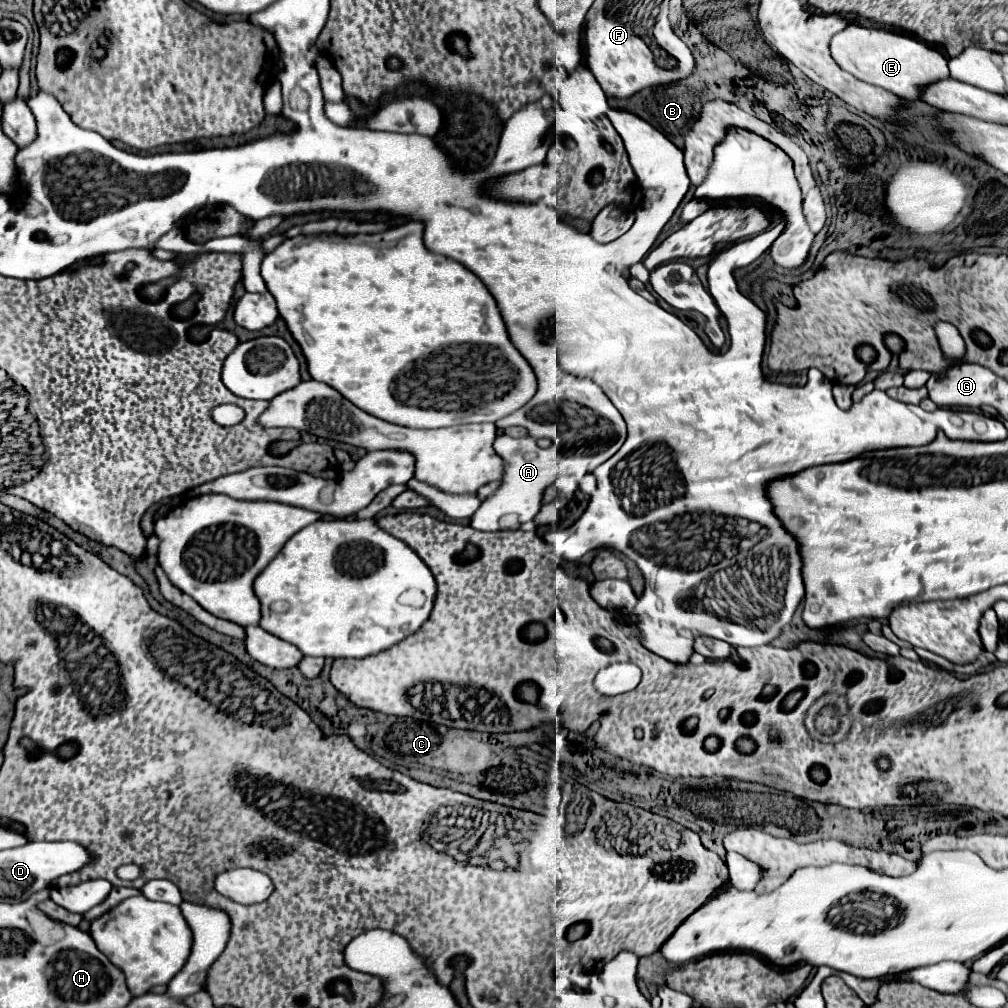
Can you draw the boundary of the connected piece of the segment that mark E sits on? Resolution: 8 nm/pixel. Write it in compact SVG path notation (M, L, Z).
M850 24L846 30L838 32L830 42L830 54L842 70L856 70L856 78L868 84L880 86L910 104L918 102L920 84L930 84L940 78L948 78L946 58L926 42L918 42L910 36L896 34L892 30L862 28Z

